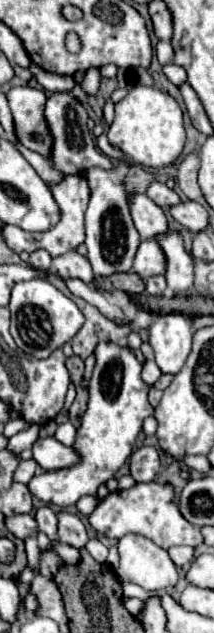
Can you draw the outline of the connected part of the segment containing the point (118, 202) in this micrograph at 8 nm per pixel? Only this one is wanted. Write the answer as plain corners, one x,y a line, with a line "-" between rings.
117,165
115,171
105,171
105,169
91,169
87,171
87,181
91,187
91,201
85,211
85,229
87,229
87,239
85,245
89,249
87,259
93,265
95,275
113,275
119,271
129,271
135,251
139,247
139,233
131,221
129,207
127,207
127,193
123,187
127,167

